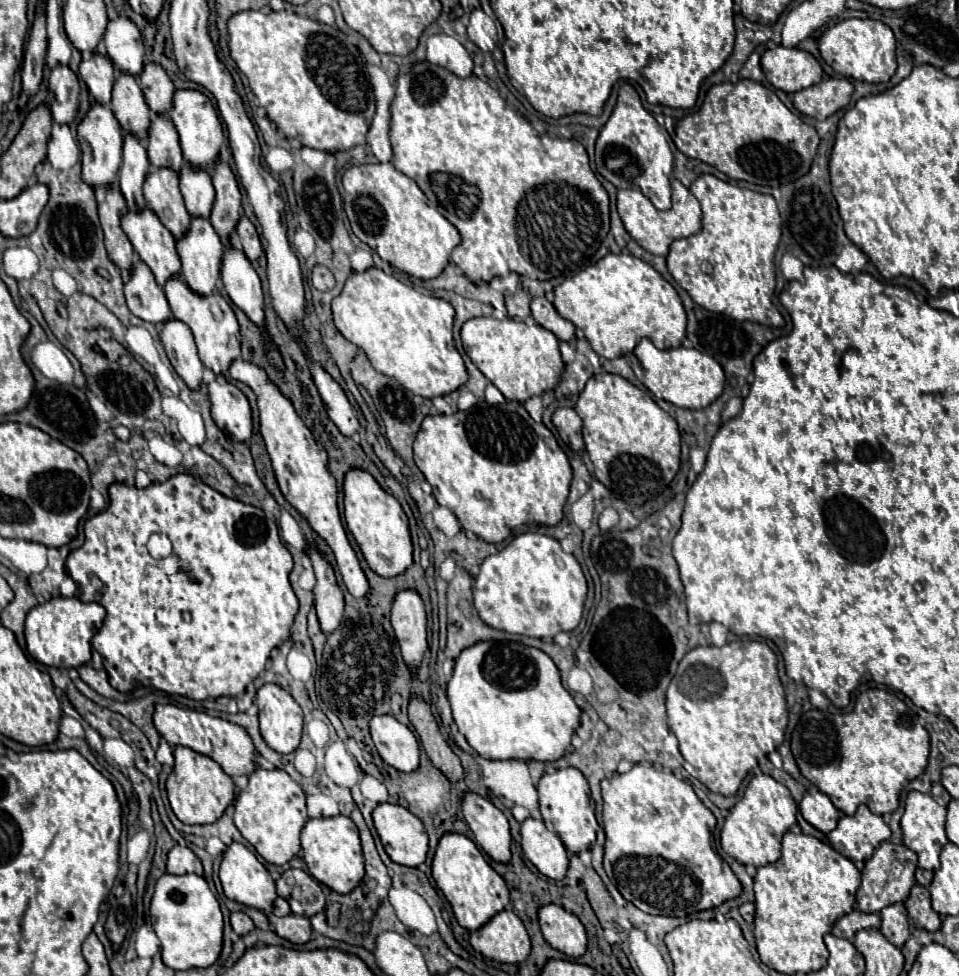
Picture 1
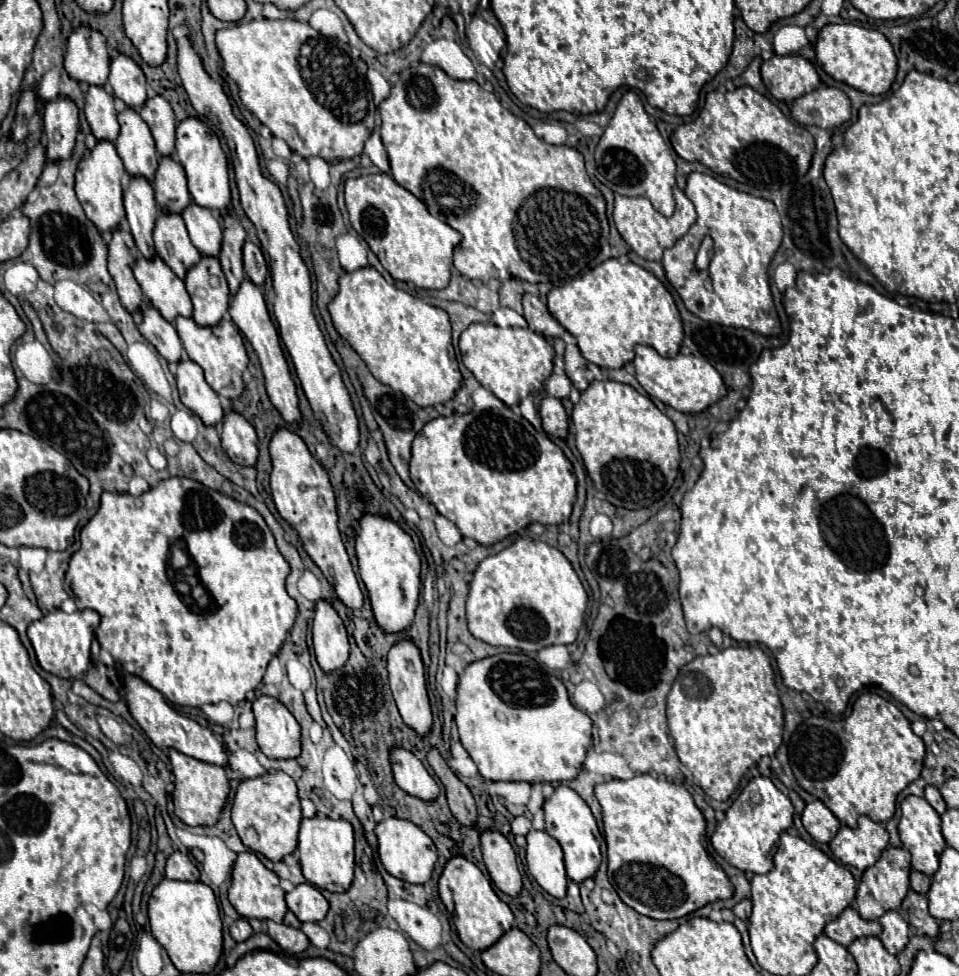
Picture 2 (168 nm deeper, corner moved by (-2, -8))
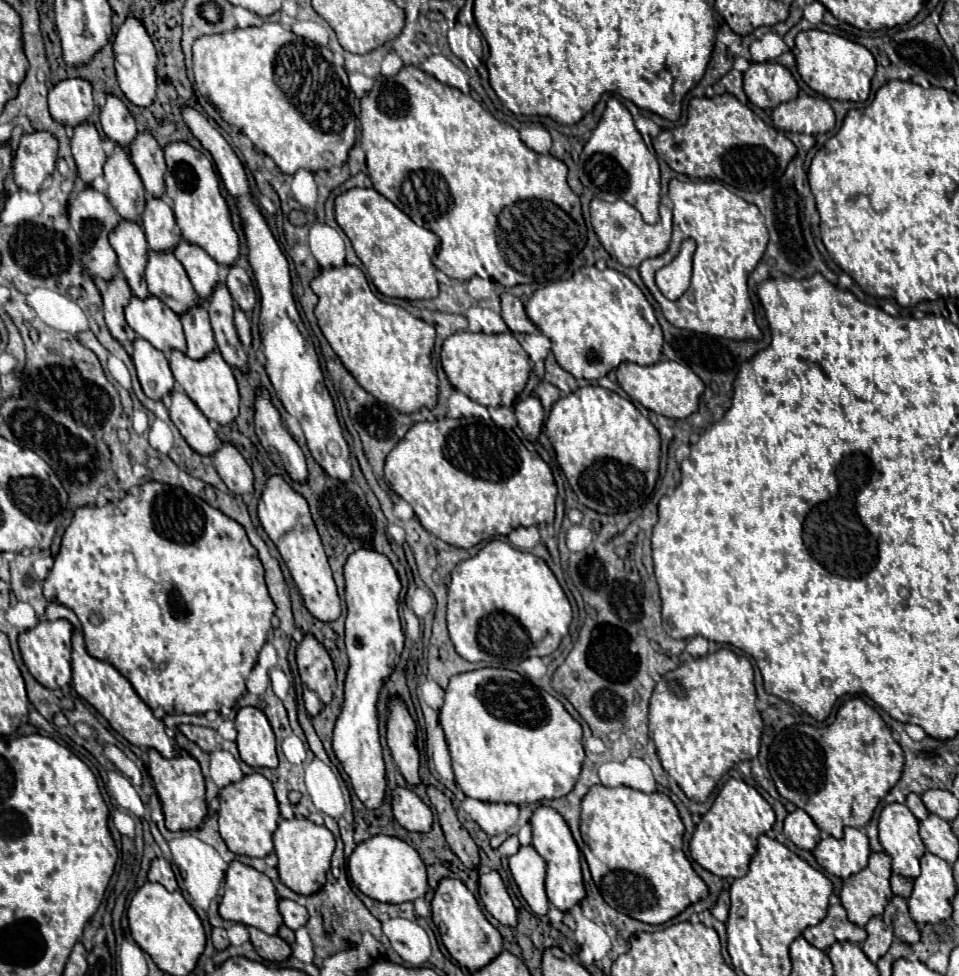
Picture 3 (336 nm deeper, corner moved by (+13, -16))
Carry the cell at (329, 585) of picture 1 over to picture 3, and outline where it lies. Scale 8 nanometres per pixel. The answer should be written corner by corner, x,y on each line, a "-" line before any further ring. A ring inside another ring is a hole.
304,636
296,650
300,680
306,686
302,692
308,716
316,716
332,700
332,684
336,680
332,658
314,636

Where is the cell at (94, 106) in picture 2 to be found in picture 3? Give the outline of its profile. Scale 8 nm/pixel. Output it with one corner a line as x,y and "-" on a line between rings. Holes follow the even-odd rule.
90,122
74,128
72,156
76,160
80,180
84,182
84,186
92,186
94,178
102,176
106,154
102,150
102,140

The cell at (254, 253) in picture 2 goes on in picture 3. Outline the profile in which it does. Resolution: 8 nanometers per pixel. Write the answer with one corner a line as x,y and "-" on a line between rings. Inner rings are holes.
238,264
230,268
228,278
226,278
226,288
230,290
234,302
238,304
238,308
242,312
252,312
256,306
256,292
254,292
254,284
250,280
250,276
246,274
244,268
240,268

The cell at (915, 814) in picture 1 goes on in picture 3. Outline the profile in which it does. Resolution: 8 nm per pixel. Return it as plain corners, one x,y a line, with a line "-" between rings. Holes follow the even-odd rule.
886,804
878,820
878,838
884,852
892,858
892,872
916,878
924,844
918,834
918,820
904,804

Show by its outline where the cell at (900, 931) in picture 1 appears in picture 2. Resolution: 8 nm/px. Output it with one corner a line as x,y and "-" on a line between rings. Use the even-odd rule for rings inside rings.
885,912
879,918
879,924
883,926
883,934
879,936
885,950
891,954
899,954
907,942
909,942
909,926
897,912

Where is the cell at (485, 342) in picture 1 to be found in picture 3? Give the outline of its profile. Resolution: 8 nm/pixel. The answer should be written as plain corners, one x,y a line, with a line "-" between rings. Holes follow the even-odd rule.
456,332
444,340
440,352
442,368
450,384
464,392
470,400
482,406
512,406
516,396
524,390
532,364
520,342
510,334
474,334

